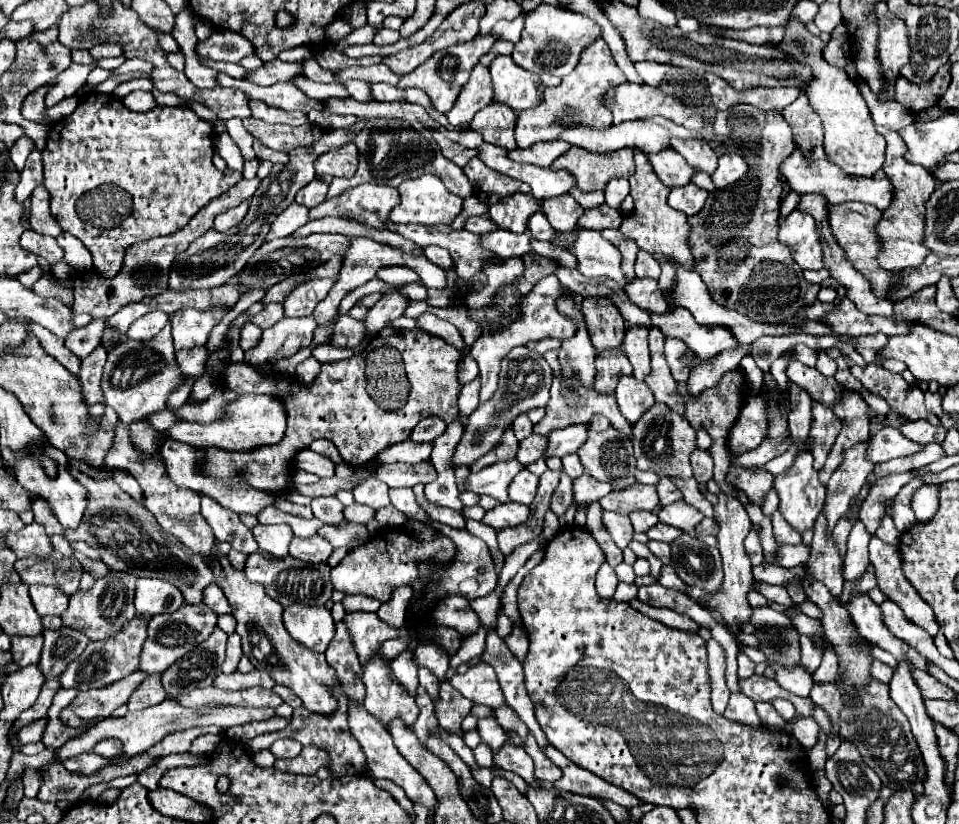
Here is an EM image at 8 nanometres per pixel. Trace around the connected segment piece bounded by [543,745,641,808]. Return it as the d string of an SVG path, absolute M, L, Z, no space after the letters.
M549 745L547 749L543 749L543 753L563 771L561 777L561 789L571 791L571 793L579 793L579 795L587 795L587 797L601 797L601 799L611 799L619 805L626 808L632 808L639 805L641 801L634 795L629 795L627 791L603 781L601 777L577 767L575 763L571 763L561 751L557 751L553 745Z

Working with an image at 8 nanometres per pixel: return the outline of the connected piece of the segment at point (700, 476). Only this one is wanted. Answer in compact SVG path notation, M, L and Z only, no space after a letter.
M701 449L693 451L691 465L694 478L698 483L707 484L709 479L713 478L714 463L713 459L711 459L711 455L709 455L709 451L701 451Z

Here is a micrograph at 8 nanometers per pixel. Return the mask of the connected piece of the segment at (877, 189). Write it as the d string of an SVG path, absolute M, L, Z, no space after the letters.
M799 147L793 149L793 153L789 155L789 159L785 159L779 167L781 179L785 181L785 185L799 193L799 195L807 195L807 193L817 193L823 195L829 203L847 203L847 201L859 201L859 203L869 203L875 205L877 209L887 209L891 199L893 199L893 187L889 185L889 179L883 171L877 171L877 175L873 177L853 177L853 175L845 175L837 165L829 163L827 159L817 159L811 161L807 159Z

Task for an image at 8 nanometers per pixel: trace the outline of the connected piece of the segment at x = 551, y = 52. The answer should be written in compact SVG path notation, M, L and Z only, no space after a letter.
M543 3L535 11L527 13L525 29L519 43L515 43L513 59L519 67L527 71L533 71L533 73L551 71L557 77L565 77L577 65L581 51L589 47L593 39L599 39L599 37L601 37L601 27L597 27L597 23L593 23L589 17L567 11L563 7Z

